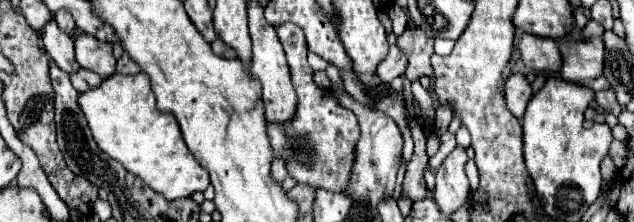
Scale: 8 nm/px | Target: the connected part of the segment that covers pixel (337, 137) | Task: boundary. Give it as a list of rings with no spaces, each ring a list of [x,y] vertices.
[[[284,24],[276,28],[278,38],[284,46],[284,54],[288,58],[288,68],[292,76],[292,84],[298,94],[298,116],[284,126],[270,124],[268,136],[274,148],[274,156],[282,156],[290,168],[290,174],[300,184],[310,184],[314,188],[326,188],[332,192],[344,192],[350,180],[352,164],[354,164],[354,150],[360,136],[356,116],[338,106],[336,98],[330,90],[320,90],[312,74],[314,70],[306,62],[306,40],[304,32],[294,24]]]

